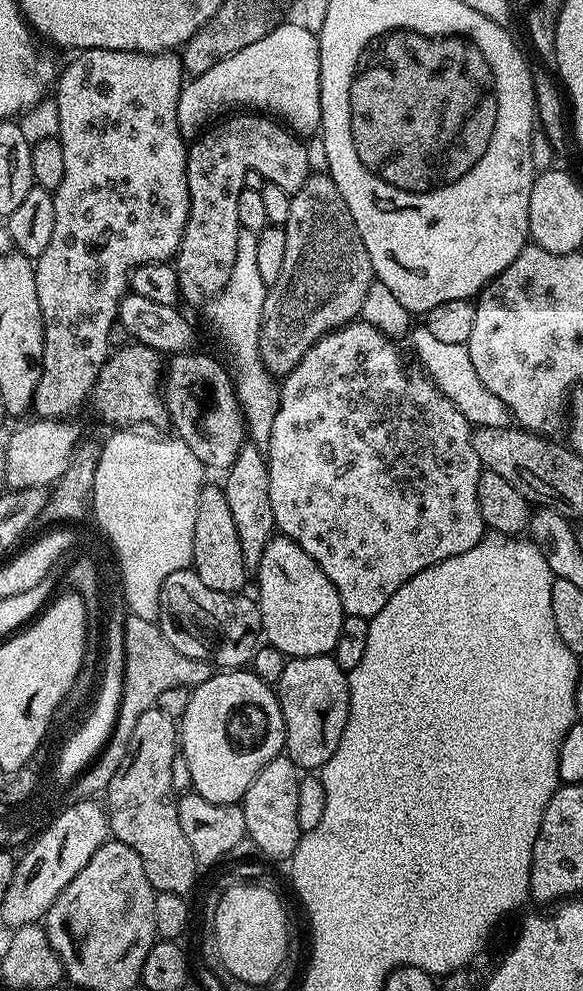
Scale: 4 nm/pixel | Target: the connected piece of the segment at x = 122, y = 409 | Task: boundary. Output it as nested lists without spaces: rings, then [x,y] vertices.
[[[128,344],[111,353],[92,388],[91,404],[104,421],[116,428],[144,426],[140,424],[165,427],[168,409],[162,395],[161,355],[150,347],[137,344]]]

